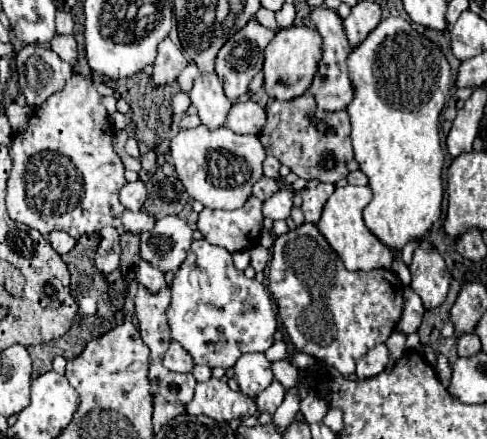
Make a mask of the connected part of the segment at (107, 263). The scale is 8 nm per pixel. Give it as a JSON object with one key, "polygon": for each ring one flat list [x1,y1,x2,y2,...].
{"polygon":[[103,238,99,248,97,248,97,254,95,254,95,266,103,272,103,274,109,274,113,270,119,268,119,256,121,256,121,246,119,246,119,240,107,240]]}

